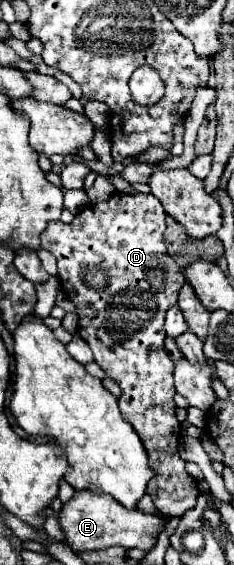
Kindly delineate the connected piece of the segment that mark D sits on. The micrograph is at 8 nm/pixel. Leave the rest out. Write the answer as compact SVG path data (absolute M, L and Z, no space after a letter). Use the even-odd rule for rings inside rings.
M115 192L112 198L106 201L98 202L98 204L88 204L82 212L78 212L78 214L74 216L74 220L72 220L70 224L64 224L64 222L60 222L60 220L58 220L58 222L50 222L48 228L44 230L44 234L40 236L40 240L42 240L42 248L50 250L50 252L56 256L56 260L58 260L58 278L60 278L62 290L64 290L64 294L68 296L68 300L74 304L76 314L78 314L78 318L80 318L80 322L78 322L78 326L80 326L80 330L78 330L80 338L84 338L84 340L88 342L88 346L92 348L92 352L94 352L94 362L106 372L108 378L116 380L116 382L120 384L120 388L122 388L122 396L118 398L118 400L120 400L118 406L120 406L120 410L122 410L122 414L124 414L124 420L130 422L130 424L134 426L136 434L140 436L140 440L142 440L142 444L144 444L144 448L146 448L146 452L148 452L150 468L154 470L154 478L148 482L148 494L150 494L154 506L156 506L158 510L164 510L166 514L180 516L180 514L184 514L184 510L190 510L190 506L196 504L196 496L198 496L198 494L196 494L196 484L194 484L196 480L186 472L184 460L182 460L180 454L178 454L178 442L180 442L180 438L182 438L182 424L180 424L178 418L176 418L176 402L174 402L176 390L174 390L174 382L172 382L174 362L168 358L168 354L166 354L166 350L164 350L164 338L166 338L166 334L164 334L164 314L166 314L166 310L168 310L170 306L176 304L176 300L178 300L178 290L180 290L180 286L184 284L184 274L182 274L180 266L174 262L174 258L172 258L172 256L168 254L168 250L166 250L164 230L166 230L166 212L164 212L164 208L160 206L160 200L158 200L156 196L152 196L152 194L136 194L136 196L132 196L132 194ZM88 270L100 270L100 272L104 272L104 274L108 276L108 286L104 286L104 288L90 288L90 286L84 282L84 276L86 276Z

